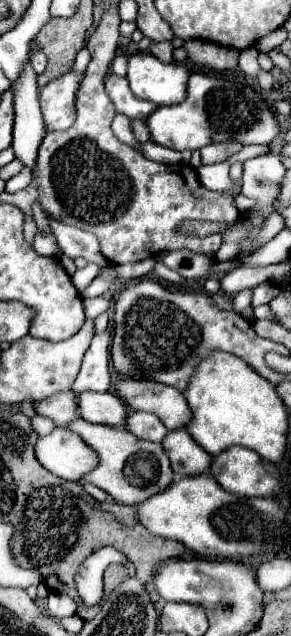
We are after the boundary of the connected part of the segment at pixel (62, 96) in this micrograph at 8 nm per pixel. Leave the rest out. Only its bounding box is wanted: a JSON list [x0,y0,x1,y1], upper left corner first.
[40,71,84,131]

